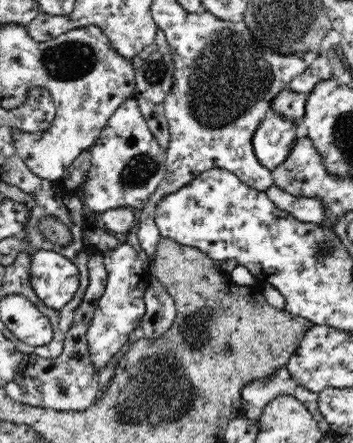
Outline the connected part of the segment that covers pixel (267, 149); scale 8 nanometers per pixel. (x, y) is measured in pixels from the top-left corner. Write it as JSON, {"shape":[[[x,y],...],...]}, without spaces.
{"shape":[[[277,113],[266,114],[253,135],[253,150],[262,167],[272,171],[286,161],[294,145],[296,121],[285,119]]]}

